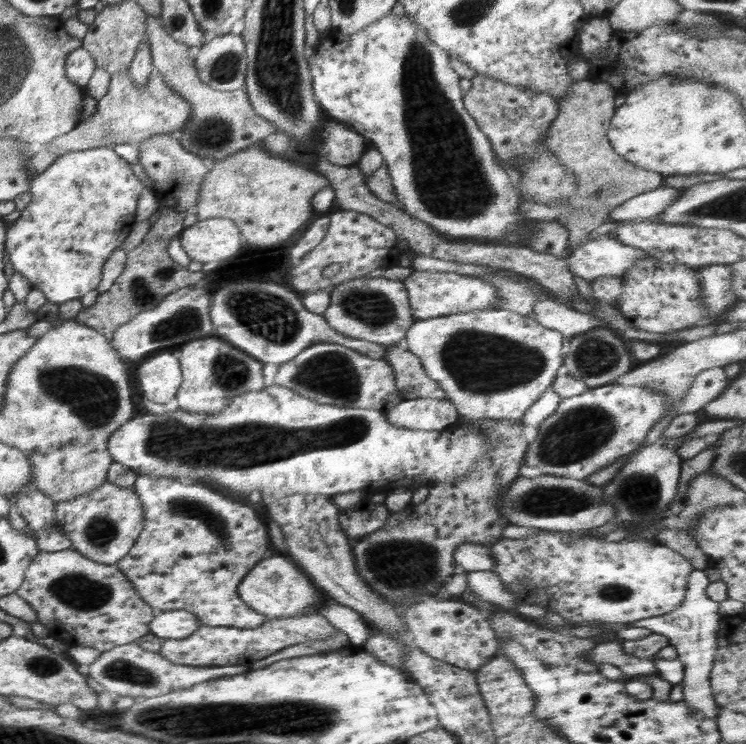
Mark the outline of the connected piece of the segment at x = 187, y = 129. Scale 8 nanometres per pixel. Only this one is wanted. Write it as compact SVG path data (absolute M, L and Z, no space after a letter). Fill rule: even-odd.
M146 14L146 16L146 39L150 46L151 64L157 68L169 87L191 106L189 121L175 134L182 148L201 159L210 158L216 162L249 146L261 145L267 136L272 136L277 131L269 120L254 112L245 89L218 91L206 86L198 78L191 48L172 39L157 16L153 14Z

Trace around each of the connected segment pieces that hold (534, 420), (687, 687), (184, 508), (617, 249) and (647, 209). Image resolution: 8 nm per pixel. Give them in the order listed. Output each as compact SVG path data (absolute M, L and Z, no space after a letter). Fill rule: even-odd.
M549 389L542 396L538 397L534 404L526 410L521 421L527 446L534 442L536 436L538 436L540 424L558 408L562 399L553 389Z
M692 569L687 580L685 599L680 606L662 616L642 618L629 624L632 627L644 627L652 633L660 633L669 638L669 644L677 650L677 659L685 668L683 670L684 702L705 719L717 723L722 705L712 692L709 676L717 649L717 633L723 618L718 613L720 603L706 596L705 589L710 583L704 570Z
M138 474L133 488L140 499L143 513L144 513L144 530L140 531L136 542L132 548L126 553L124 558L117 562L117 567L126 575L126 578L133 584L133 587L146 604L152 607L154 614L160 614L166 611L188 611L195 614L198 620L204 626L232 626L234 628L249 629L255 626L260 626L264 622L270 620L269 616L260 614L257 610L252 610L246 603L238 596L237 588L240 586L242 579L250 572L256 563L264 559L267 552L272 550L271 540L269 538L268 528L262 523L256 511L240 502L232 501L224 494L212 489L201 482L180 482L174 478L164 478L163 476L150 476L149 474Z
M606 234L576 248L567 264L574 277L590 284L601 277L622 278L630 266L646 259L646 256L645 251L621 244L612 235Z
M664 184L654 190L638 194L621 205L614 207L608 213L609 222L632 220L633 218L657 217L664 209L667 209L678 197L681 197L684 188L672 188Z

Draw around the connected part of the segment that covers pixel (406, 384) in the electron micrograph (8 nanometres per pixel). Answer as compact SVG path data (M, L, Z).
M396 345L383 354L383 359L394 369L396 387L403 400L414 398L446 399L447 394L438 382L428 377L421 360L410 351L401 351Z

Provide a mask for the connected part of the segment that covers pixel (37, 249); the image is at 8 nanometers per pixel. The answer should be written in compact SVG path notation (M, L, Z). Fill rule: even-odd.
M113 147L60 155L33 178L27 190L31 202L21 211L20 217L7 227L3 251L8 254L14 273L26 276L33 289L42 291L49 302L58 306L97 290L104 264L125 242L135 222L136 202L144 187L144 182L130 169L130 163L118 156Z

